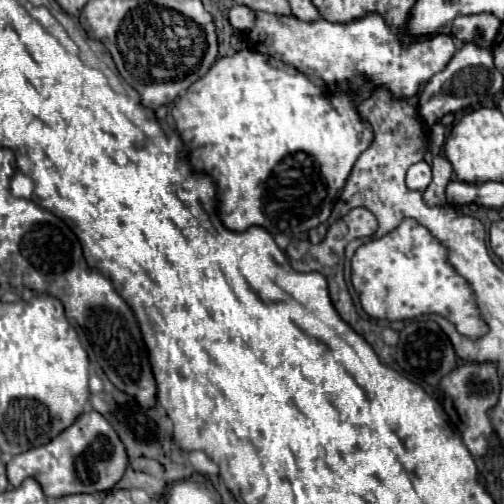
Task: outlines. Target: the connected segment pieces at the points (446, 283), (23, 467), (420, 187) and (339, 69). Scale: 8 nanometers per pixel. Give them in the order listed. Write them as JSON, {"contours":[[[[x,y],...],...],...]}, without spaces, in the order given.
{"contours":[[[[404,219],[382,239],[356,249],[352,257],[352,285],[362,309],[374,319],[404,321],[424,313],[438,313],[450,319],[462,335],[472,339],[484,335],[488,329],[468,283],[448,263],[448,251],[414,219]]],[[[88,411],[44,447],[36,447],[12,457],[6,469],[12,487],[20,487],[24,479],[34,477],[42,485],[46,497],[64,497],[72,493],[110,491],[122,479],[126,465],[128,455],[112,425],[98,411]]],[[[418,161],[414,163],[410,169],[408,169],[408,175],[406,175],[406,185],[414,191],[424,191],[432,181],[432,171],[430,171],[430,165],[426,161]]],[[[270,13],[256,15],[256,27],[246,33],[250,41],[248,45],[254,51],[294,65],[300,73],[320,77],[326,83],[342,83],[364,77],[372,81],[374,87],[388,89],[392,99],[416,97],[420,85],[428,83],[438,71],[442,71],[456,53],[454,39],[444,33],[434,33],[428,39],[404,45],[400,33],[392,31],[378,13],[368,13],[350,23],[330,23],[326,19],[306,23],[296,17],[278,17]]]]}

